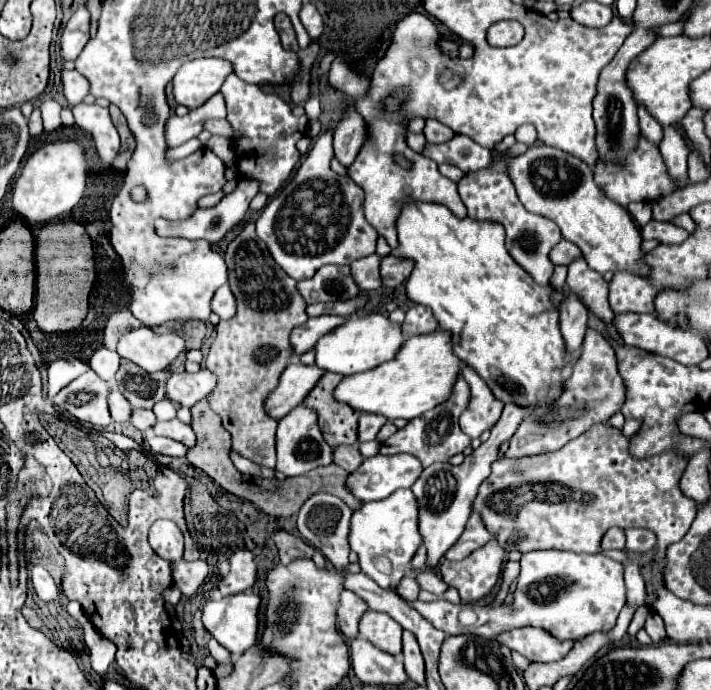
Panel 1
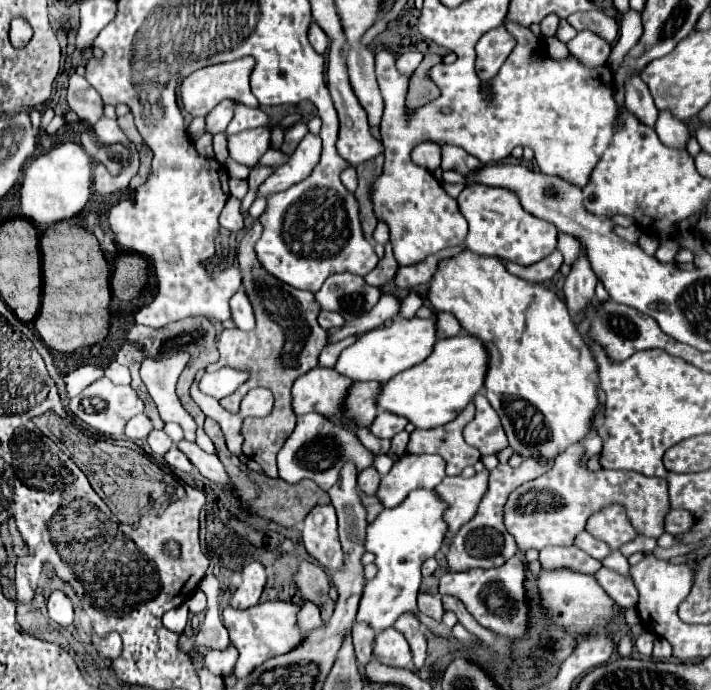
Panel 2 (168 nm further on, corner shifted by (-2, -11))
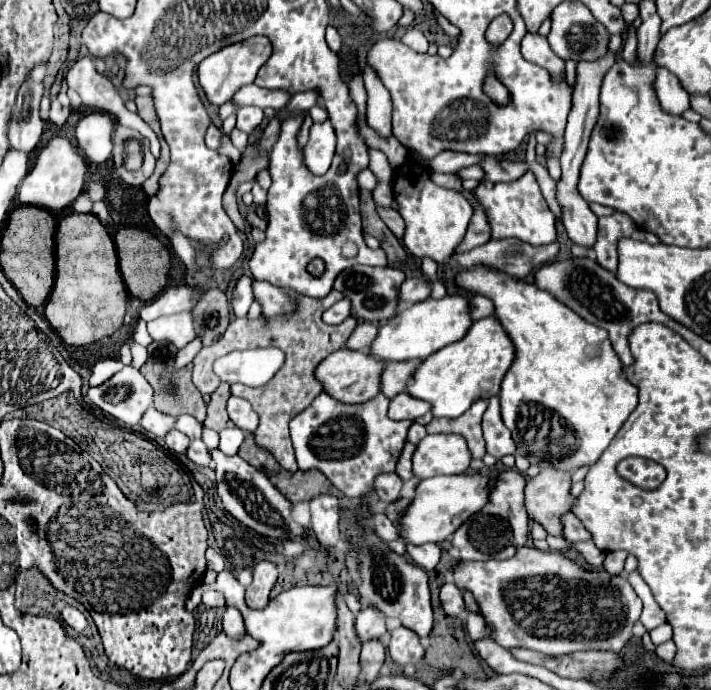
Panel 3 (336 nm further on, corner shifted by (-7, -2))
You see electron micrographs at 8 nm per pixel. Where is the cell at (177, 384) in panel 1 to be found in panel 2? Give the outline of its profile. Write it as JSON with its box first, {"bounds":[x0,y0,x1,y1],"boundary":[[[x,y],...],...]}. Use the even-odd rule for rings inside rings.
{"bounds":[200,367,246,399],"boundary":[[[224,367],[220,371],[206,373],[200,379],[200,391],[214,399],[222,399],[222,397],[228,397],[230,393],[234,393],[236,387],[240,387],[244,381],[246,381],[246,373]]]}

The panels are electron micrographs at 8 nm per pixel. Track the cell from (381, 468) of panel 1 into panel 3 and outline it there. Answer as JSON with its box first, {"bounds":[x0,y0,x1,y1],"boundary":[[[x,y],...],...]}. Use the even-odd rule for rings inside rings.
{"bounds":[413,434,471,480],"boundary":[[[427,434],[413,454],[413,472],[419,480],[437,474],[463,474],[471,452],[461,434]]]}

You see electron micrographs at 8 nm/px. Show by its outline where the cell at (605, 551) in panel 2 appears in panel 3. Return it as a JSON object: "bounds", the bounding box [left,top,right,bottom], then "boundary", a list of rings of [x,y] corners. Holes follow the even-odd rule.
{"bounds":[561,514,591,544],"boundary":[[[563,514],[561,516],[561,524],[563,524],[563,538],[571,544],[581,542],[581,540],[591,540],[591,534],[587,534],[587,530],[583,530],[583,524],[579,522],[579,518],[575,518],[575,514]]]}

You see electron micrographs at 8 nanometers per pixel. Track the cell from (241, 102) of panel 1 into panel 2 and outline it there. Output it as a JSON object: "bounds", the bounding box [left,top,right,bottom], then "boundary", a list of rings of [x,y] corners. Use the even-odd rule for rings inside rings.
{"bounds":[225,103,273,137],"boundary":[[[236,103],[234,107],[234,117],[228,125],[225,134],[227,137],[238,133],[238,131],[244,131],[244,129],[256,129],[256,127],[268,127],[273,128],[273,125],[268,119],[268,115],[258,109],[258,107],[248,107],[244,103]]]}

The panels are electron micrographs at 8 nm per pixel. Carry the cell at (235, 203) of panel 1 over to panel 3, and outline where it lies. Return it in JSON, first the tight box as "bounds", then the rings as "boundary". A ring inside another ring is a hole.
{"bounds":[305,120,335,174],"boundary":[[[329,120],[311,126],[311,136],[305,146],[305,164],[313,174],[325,174],[331,166],[331,158],[335,154],[335,130]]]}

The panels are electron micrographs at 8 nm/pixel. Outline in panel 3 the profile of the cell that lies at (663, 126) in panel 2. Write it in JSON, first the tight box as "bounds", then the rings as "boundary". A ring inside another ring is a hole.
{"bounds":[655,66,689,116],"boundary":[[[663,66],[657,68],[655,88],[657,88],[659,102],[667,112],[679,116],[679,114],[683,114],[683,110],[689,108],[689,94],[683,90],[679,78]]]}

